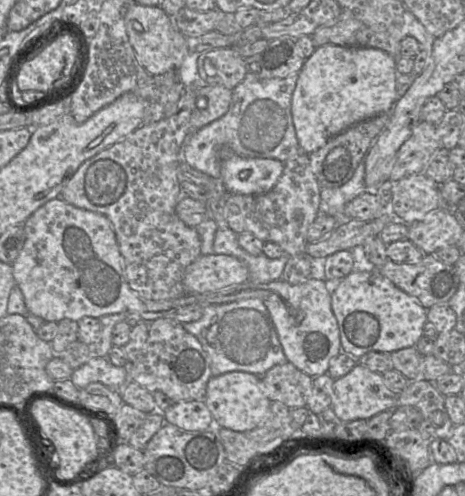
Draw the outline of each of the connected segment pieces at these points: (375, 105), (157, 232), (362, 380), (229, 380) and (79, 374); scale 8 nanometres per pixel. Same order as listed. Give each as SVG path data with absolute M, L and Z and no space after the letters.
M331 44L317 47L313 54L305 59L292 94L292 121L299 145L310 154L354 124L389 113L397 99L396 59L391 55L375 48Z
M183 82L177 111L157 122L147 123L85 161L64 183L59 198L70 205L105 216L115 231L120 251L126 262L129 286L142 298L166 301L186 294L183 277L186 269L201 255L201 240L195 228L188 227L176 214L176 204L183 196L178 168L183 162L182 148L190 135L191 96L196 88Z
M357 365L345 376L334 382L334 393L331 408L342 422L364 419L398 407L398 401L402 393L396 393L385 383L382 374L373 372L364 365Z
M229 372L211 377L203 401L213 420L221 428L246 432L258 427L267 417L271 400L266 395L262 376L247 372Z
M91 357L87 363L74 370L70 380L80 389L91 383L102 383L118 391L127 378L124 366L114 366L105 357Z

